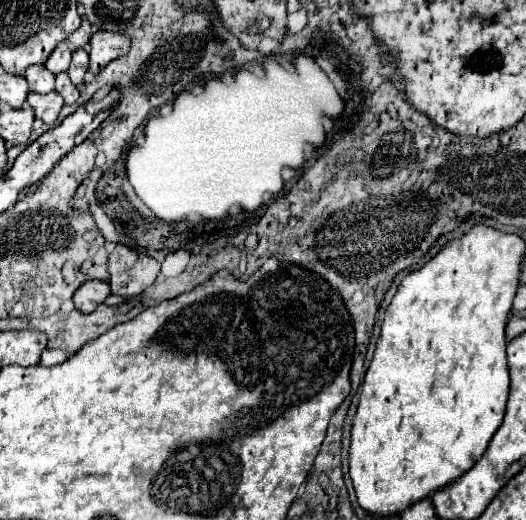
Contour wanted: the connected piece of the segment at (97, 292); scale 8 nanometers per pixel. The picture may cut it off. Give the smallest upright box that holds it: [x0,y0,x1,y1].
[74,280,110,314]

